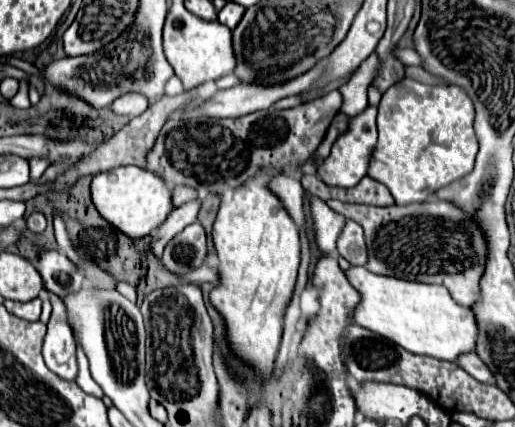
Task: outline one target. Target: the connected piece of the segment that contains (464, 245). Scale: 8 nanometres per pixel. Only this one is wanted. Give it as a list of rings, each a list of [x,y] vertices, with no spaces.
[[[328,201],[336,213],[356,221],[364,229],[368,243],[368,271],[376,275],[400,277],[418,283],[444,285],[452,299],[464,307],[476,303],[480,295],[480,275],[486,263],[486,239],[478,223],[446,201],[424,201],[410,205],[372,207]]]

